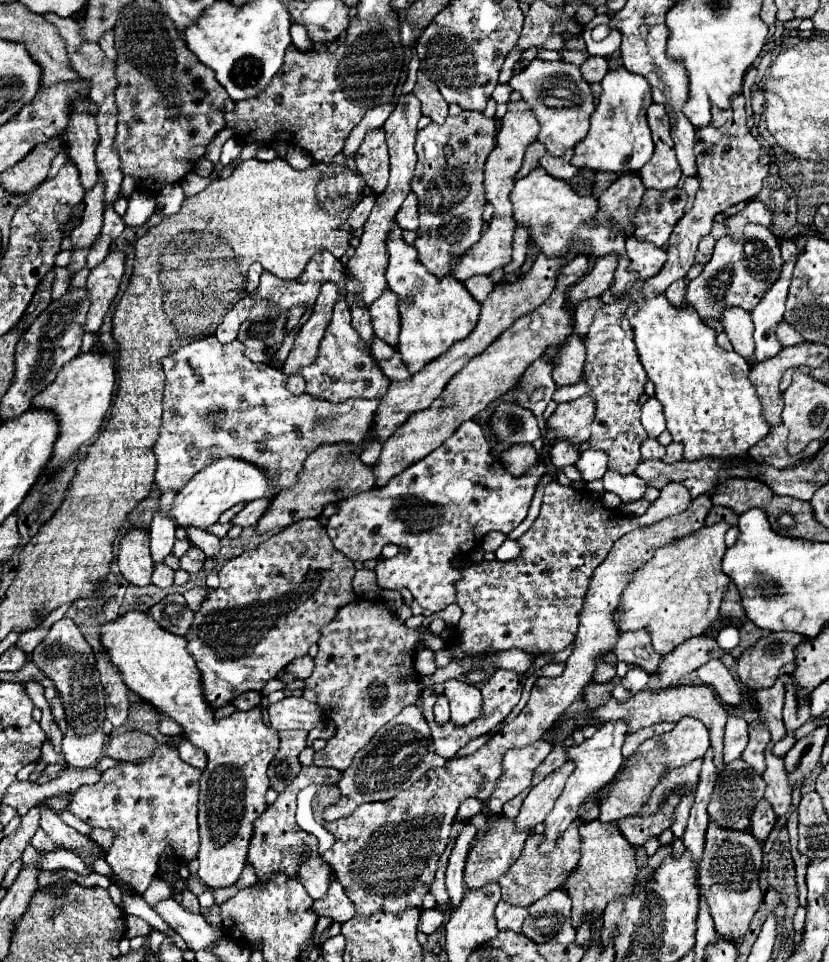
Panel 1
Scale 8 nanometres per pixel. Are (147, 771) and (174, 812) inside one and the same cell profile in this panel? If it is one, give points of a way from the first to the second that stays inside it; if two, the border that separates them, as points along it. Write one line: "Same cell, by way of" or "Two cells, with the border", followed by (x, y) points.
Same cell, by way of (170, 809)

